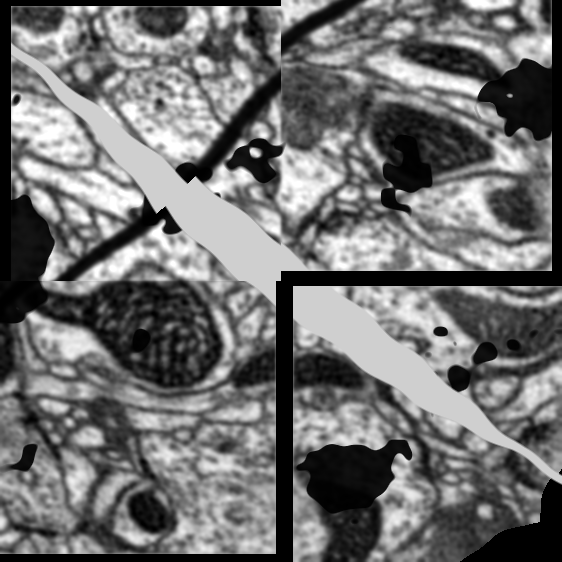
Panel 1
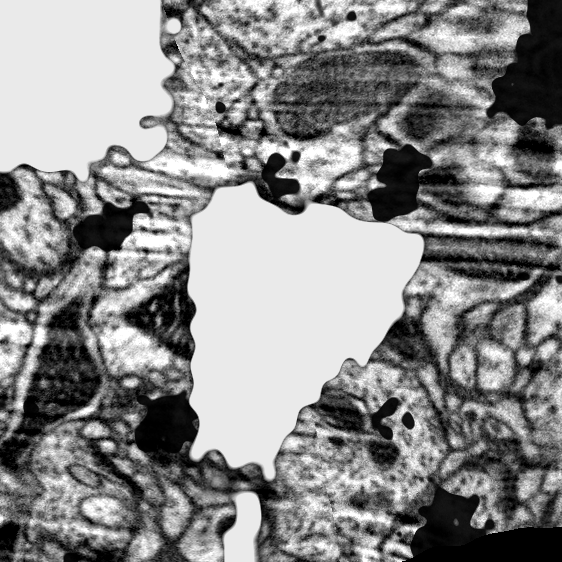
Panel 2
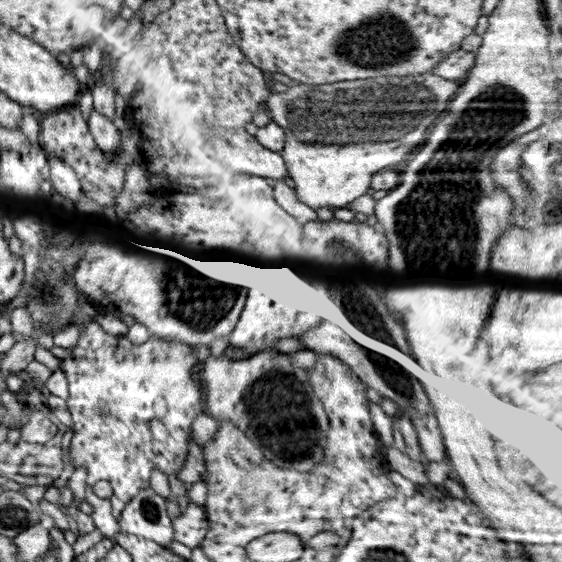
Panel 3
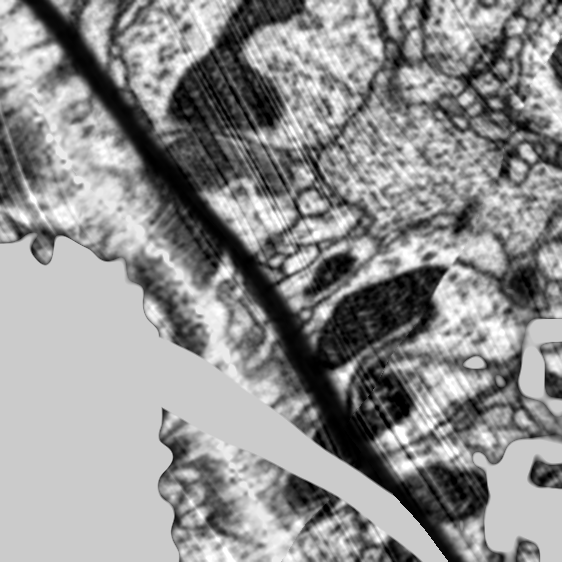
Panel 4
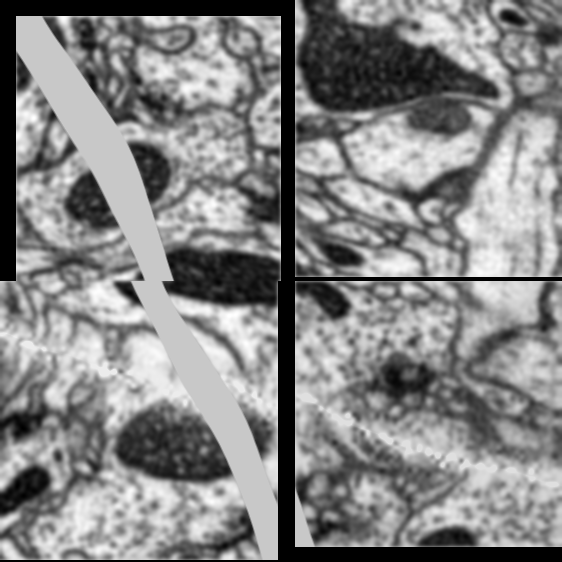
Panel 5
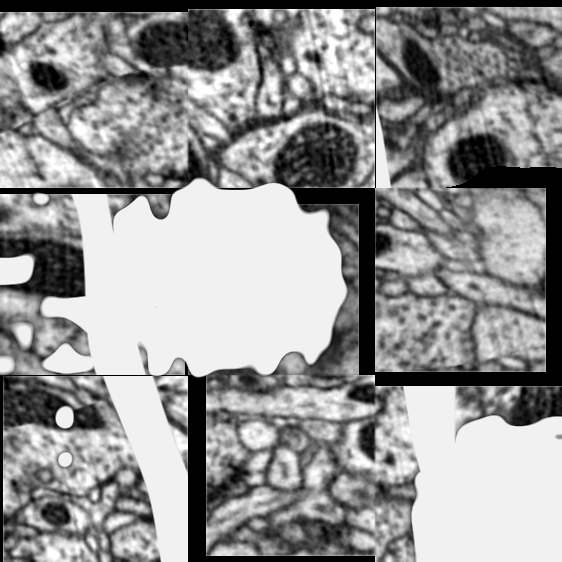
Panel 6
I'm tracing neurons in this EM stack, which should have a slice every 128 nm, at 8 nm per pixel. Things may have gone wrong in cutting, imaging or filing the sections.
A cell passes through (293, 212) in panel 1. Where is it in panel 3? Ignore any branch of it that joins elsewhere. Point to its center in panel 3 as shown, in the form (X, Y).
(336, 142)

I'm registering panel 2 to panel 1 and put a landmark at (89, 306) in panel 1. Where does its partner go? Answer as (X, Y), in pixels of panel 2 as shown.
(150, 306)

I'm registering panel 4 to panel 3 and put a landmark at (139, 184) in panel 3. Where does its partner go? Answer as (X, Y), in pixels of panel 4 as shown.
(482, 227)

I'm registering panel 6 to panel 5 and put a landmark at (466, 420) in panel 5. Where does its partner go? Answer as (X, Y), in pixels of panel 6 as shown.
(494, 46)

